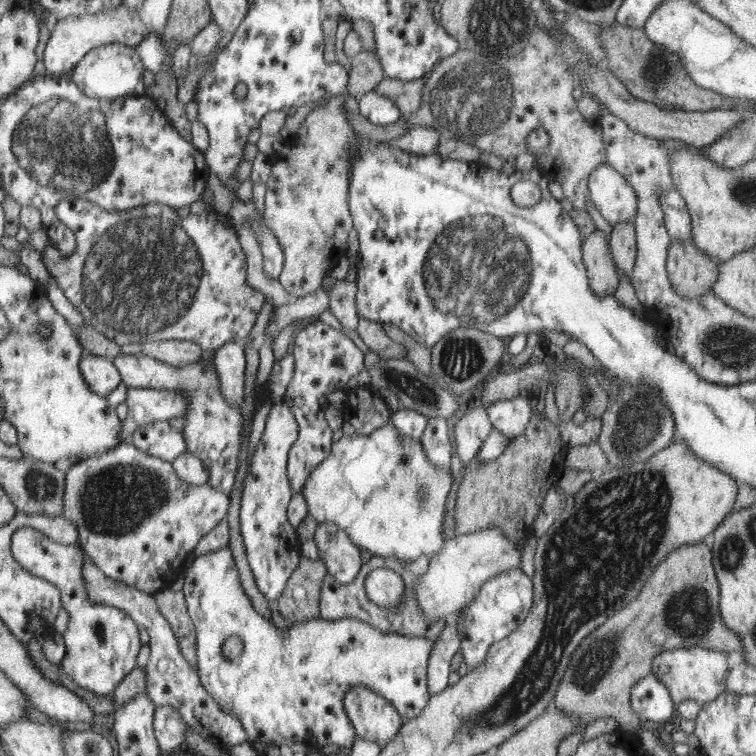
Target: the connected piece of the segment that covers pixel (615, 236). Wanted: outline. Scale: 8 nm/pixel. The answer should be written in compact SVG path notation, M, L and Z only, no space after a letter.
M629 220L613 226L609 250L613 254L613 263L616 263L626 275L632 277L637 252L634 221Z

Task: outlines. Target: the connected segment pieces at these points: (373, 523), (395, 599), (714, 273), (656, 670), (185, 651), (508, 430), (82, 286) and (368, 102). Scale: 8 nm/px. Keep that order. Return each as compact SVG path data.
M387 424L386 428L378 428L377 431L371 432L369 435L355 435L349 440L333 443L332 450L325 458L324 462L310 474L306 484L304 484L304 490L301 495L307 504L308 514L316 523L334 523L337 524L342 530L346 531L346 534L350 537L350 540L361 550L369 550L372 556L380 555L383 557L394 557L396 559L411 561L420 558L422 555L426 555L430 558L432 555L436 555L438 551L445 544L444 536L442 535L442 520L444 520L444 512L446 512L446 500L448 500L448 494L450 494L450 488L454 484L452 479L452 473L449 468L439 468L436 464L433 464L432 460L428 459L426 455L424 444L418 438L410 438L409 436L402 436L397 428L394 428L391 424Z
M388 567L371 569L365 578L368 599L380 608L392 610L404 597L404 581L400 574Z
M693 240L686 241L685 243L671 241L667 251L667 272L670 282L677 293L680 293L683 297L697 299L705 292L712 291L713 284L719 275L719 268L710 258L706 258L700 252Z
M701 647L673 649L654 657L651 675L666 686L672 702L680 704L685 700L695 700L704 705L723 693L728 680L728 653Z
M169 588L154 594L158 609L168 621L180 645L182 656L192 667L196 667L196 632L187 612L187 602L183 590L172 592Z
M524 393L512 399L494 401L485 408L489 413L494 429L498 429L510 439L524 435L526 424L532 422L532 406L530 398L524 398Z
M67 198L57 206L57 216L61 221L73 229L76 234L77 248L70 257L64 257L60 251L52 244L48 245L44 252L44 265L50 275L55 278L57 287L62 290L64 296L72 303L77 310L78 317L83 318L90 327L94 327L109 337L117 345L134 344L134 342L144 343L152 341L183 340L192 341L202 345L203 350L214 350L230 341L236 341L244 346L249 340L250 330L256 324L258 313L262 310L265 296L261 291L248 286L246 282L246 256L238 244L238 238L234 230L230 228L228 220L231 218L227 214L216 215L212 211L205 210L200 215L189 214L182 216L182 212L177 212L174 208L165 206L146 206L141 209L129 209L128 211L108 212L96 205L95 202L86 198Z
M376 91L367 92L359 98L360 113L376 125L392 125L402 118L402 112L393 100L378 94Z

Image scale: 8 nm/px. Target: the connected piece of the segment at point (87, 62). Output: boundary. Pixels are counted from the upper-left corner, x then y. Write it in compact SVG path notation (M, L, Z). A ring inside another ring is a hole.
M105 44L93 48L69 73L70 78L90 96L99 99L117 99L125 96L144 95L144 62L132 46Z

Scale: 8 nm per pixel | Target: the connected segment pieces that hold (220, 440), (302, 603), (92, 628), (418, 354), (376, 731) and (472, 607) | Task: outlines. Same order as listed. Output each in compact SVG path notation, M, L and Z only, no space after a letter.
M121 353L114 358L114 364L121 369L122 382L128 385L128 388L161 388L162 390L167 388L181 390L185 394L185 398L188 398L188 408L183 415L185 421L181 435L184 437L186 448L206 465L209 472L208 483L229 495L238 470L244 418L242 406L236 408L226 401L215 362L204 360L202 357L196 363L175 367L142 353Z
M301 553L300 566L290 575L288 586L275 603L275 607L289 623L301 623L320 618L322 578L327 574L328 569L323 559L306 558Z
M22 527L12 536L12 553L24 570L50 581L61 592L62 608L70 615L68 629L63 634L65 658L60 664L63 672L74 686L78 684L94 694L113 694L137 664L141 634L134 620L122 610L90 601L83 573L84 549L77 543L64 546L35 528Z
M381 323L381 325L386 335L388 335L392 341L400 343L407 349L408 352L406 356L404 356L404 360L412 362L422 374L432 374L431 348L416 342L410 335L402 332L396 324Z
M362 685L346 693L345 711L353 721L357 737L382 746L397 737L405 721L390 701Z
M518 568L502 571L501 574L486 581L476 599L457 616L456 630L460 636L462 662L466 664L469 671L485 662L486 655L494 643L500 642L505 636L510 636L525 623L536 602L532 600L532 581Z

